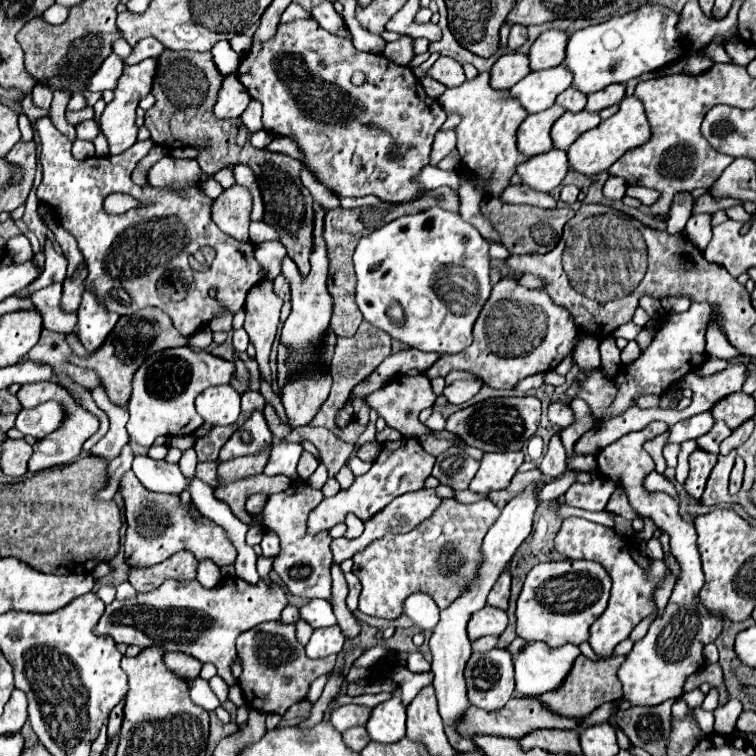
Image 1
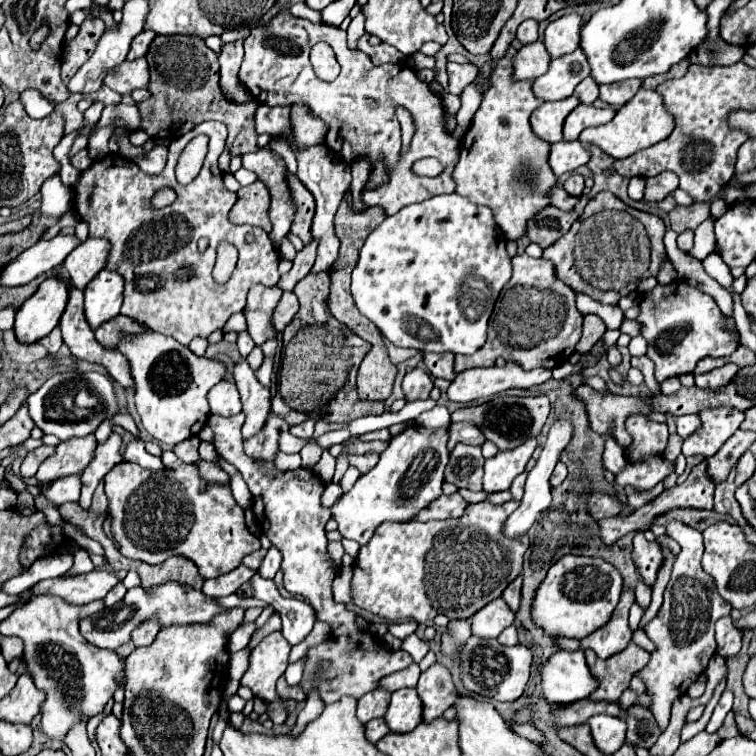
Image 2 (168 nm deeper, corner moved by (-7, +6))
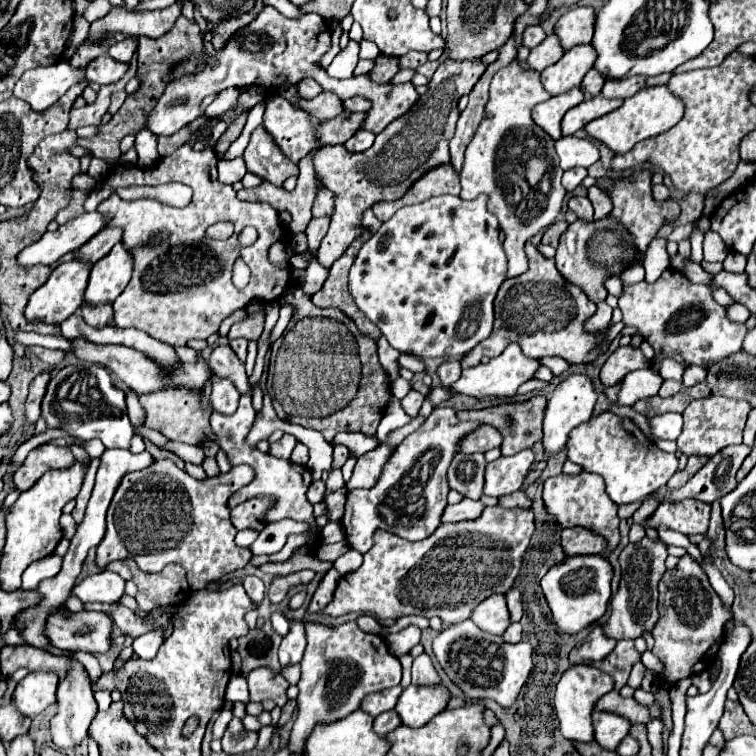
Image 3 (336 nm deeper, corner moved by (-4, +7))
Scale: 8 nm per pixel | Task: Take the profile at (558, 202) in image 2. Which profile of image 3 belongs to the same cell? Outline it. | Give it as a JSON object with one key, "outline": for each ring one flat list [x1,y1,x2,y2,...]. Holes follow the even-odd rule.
{"outline":[[570,198,570,210,584,222,590,222,592,220,592,204,588,198]]}

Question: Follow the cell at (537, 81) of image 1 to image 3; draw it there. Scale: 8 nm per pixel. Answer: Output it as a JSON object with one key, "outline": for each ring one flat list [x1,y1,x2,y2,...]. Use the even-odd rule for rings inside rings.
{"outline":[[592,44,570,48,566,50,560,62,548,66,542,72,542,84,552,96,568,92,570,88,580,86,584,74,594,66,594,62,596,62,596,50,592,48]]}

